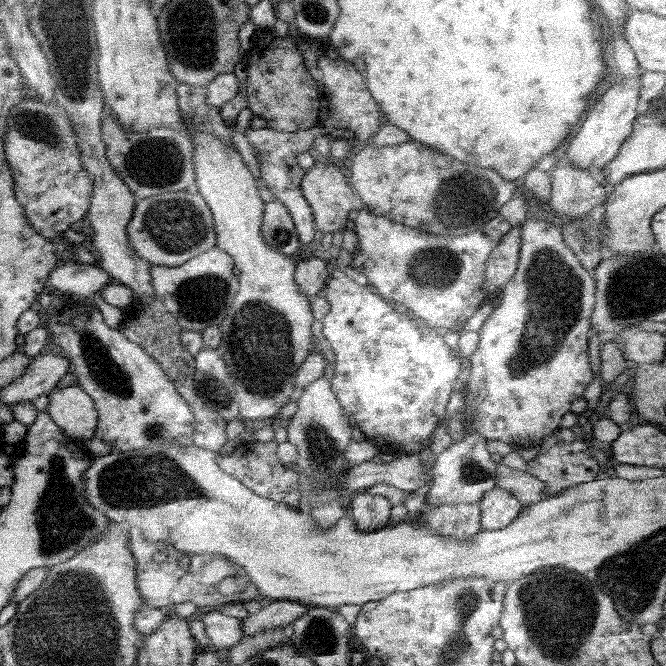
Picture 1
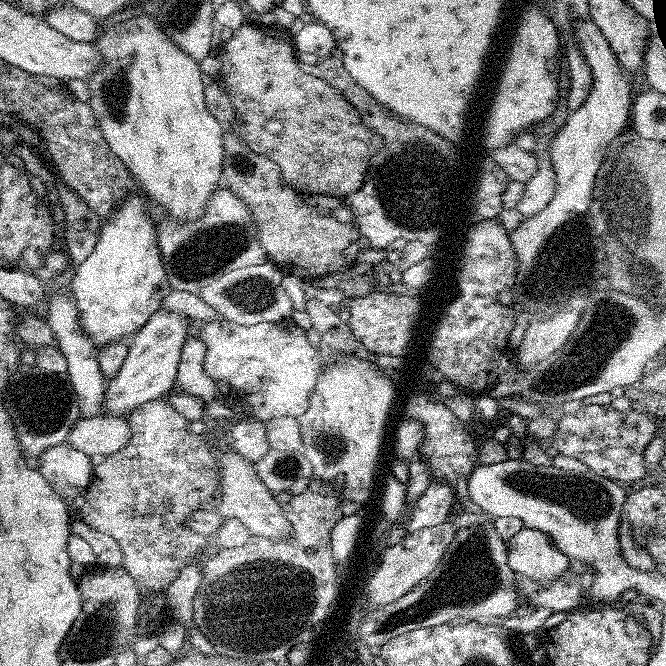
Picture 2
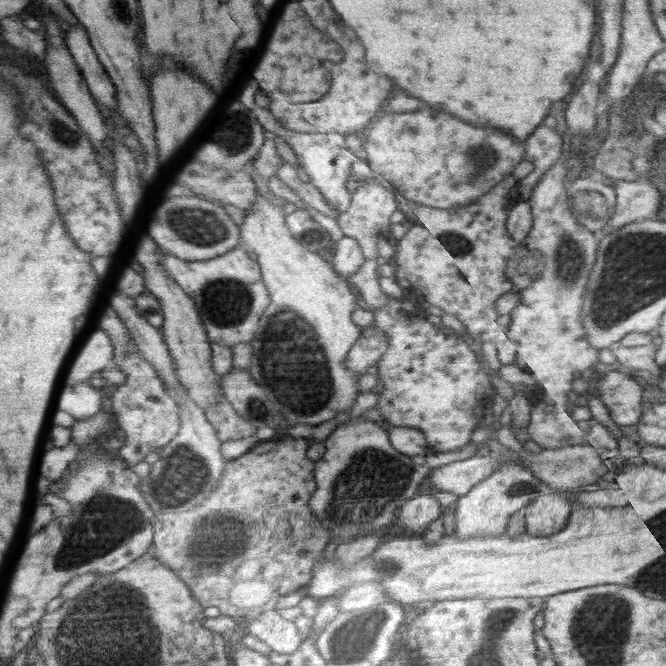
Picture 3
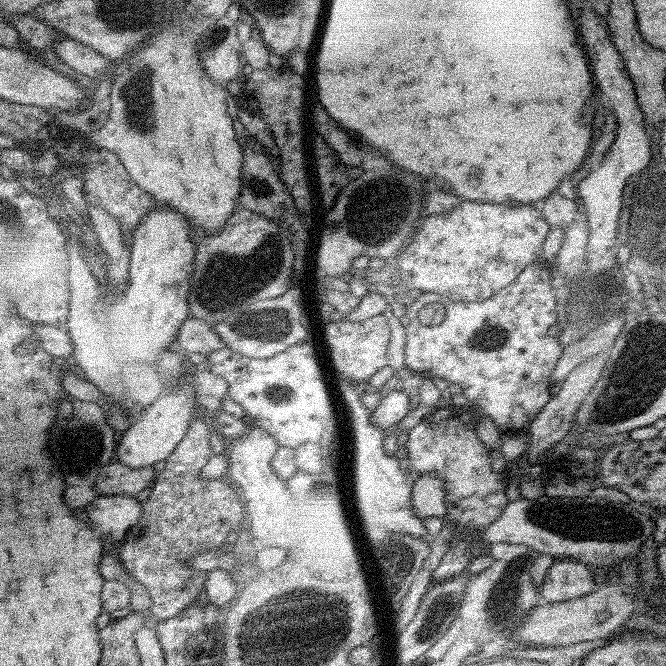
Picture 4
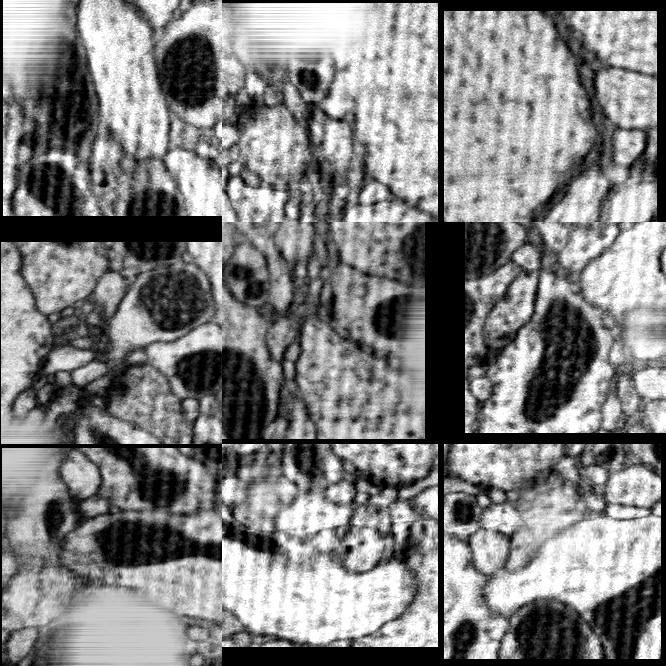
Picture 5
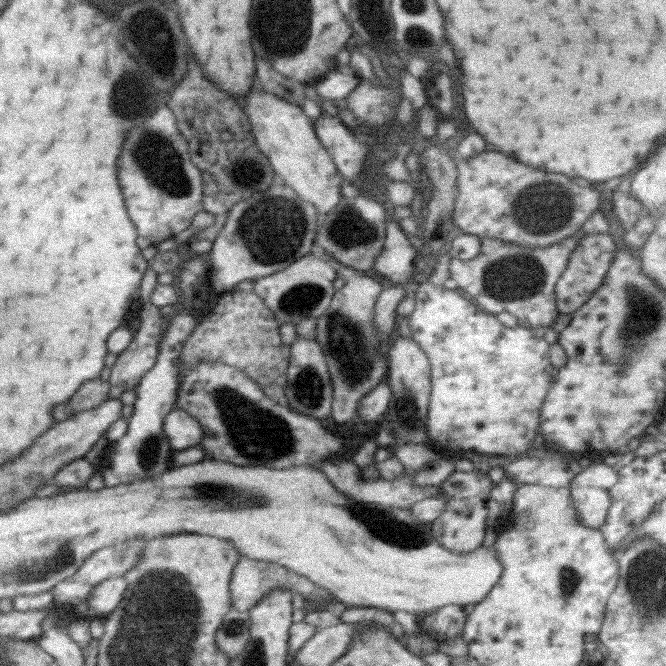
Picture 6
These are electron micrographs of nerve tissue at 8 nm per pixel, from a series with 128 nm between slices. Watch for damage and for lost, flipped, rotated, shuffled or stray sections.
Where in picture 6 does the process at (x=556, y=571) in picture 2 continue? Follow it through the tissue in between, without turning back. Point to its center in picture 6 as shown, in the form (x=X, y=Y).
(x=593, y=504)

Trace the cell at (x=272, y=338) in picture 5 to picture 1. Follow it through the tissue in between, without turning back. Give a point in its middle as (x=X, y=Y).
(x=311, y=275)

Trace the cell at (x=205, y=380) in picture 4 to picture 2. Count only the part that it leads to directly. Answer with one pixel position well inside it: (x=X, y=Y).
(x=191, y=374)

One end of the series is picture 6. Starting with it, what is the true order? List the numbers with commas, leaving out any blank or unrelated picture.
6, 5, 1, 3, 4, 2

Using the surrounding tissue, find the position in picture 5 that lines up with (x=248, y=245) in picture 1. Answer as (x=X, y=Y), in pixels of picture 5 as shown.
(x=225, y=293)

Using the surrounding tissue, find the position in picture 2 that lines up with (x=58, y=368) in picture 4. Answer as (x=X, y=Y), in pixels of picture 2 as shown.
(x=31, y=322)

